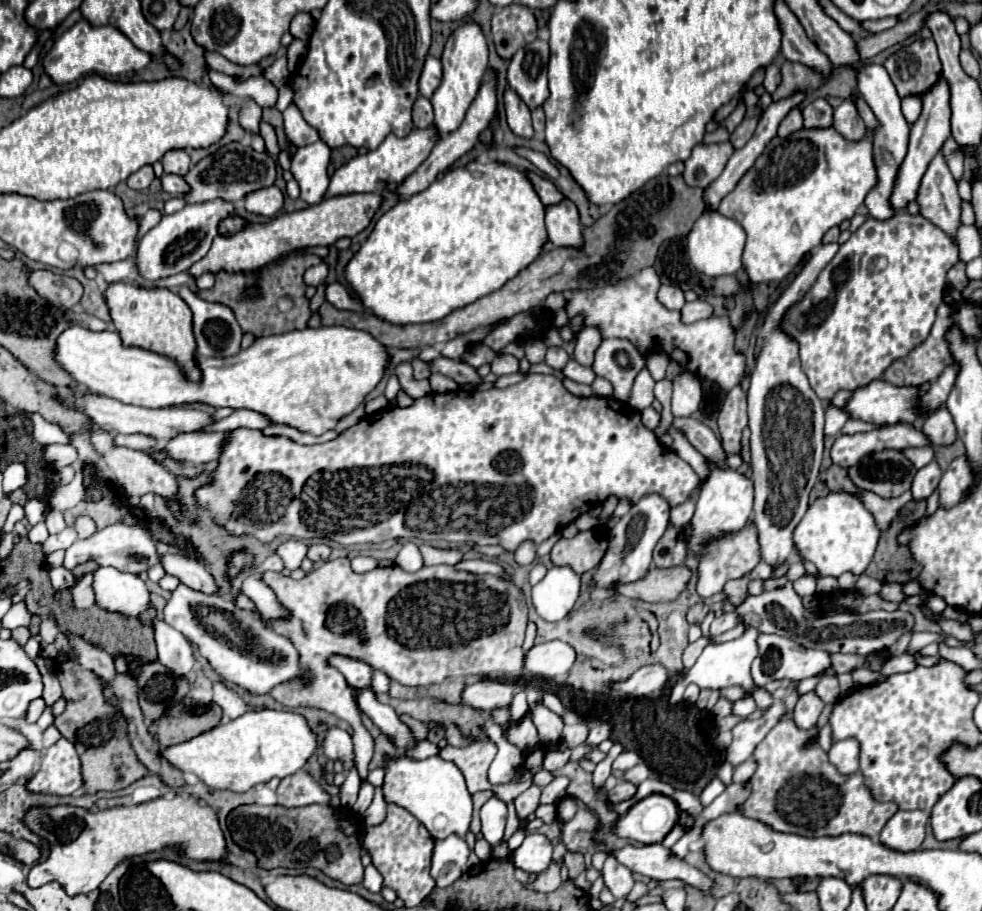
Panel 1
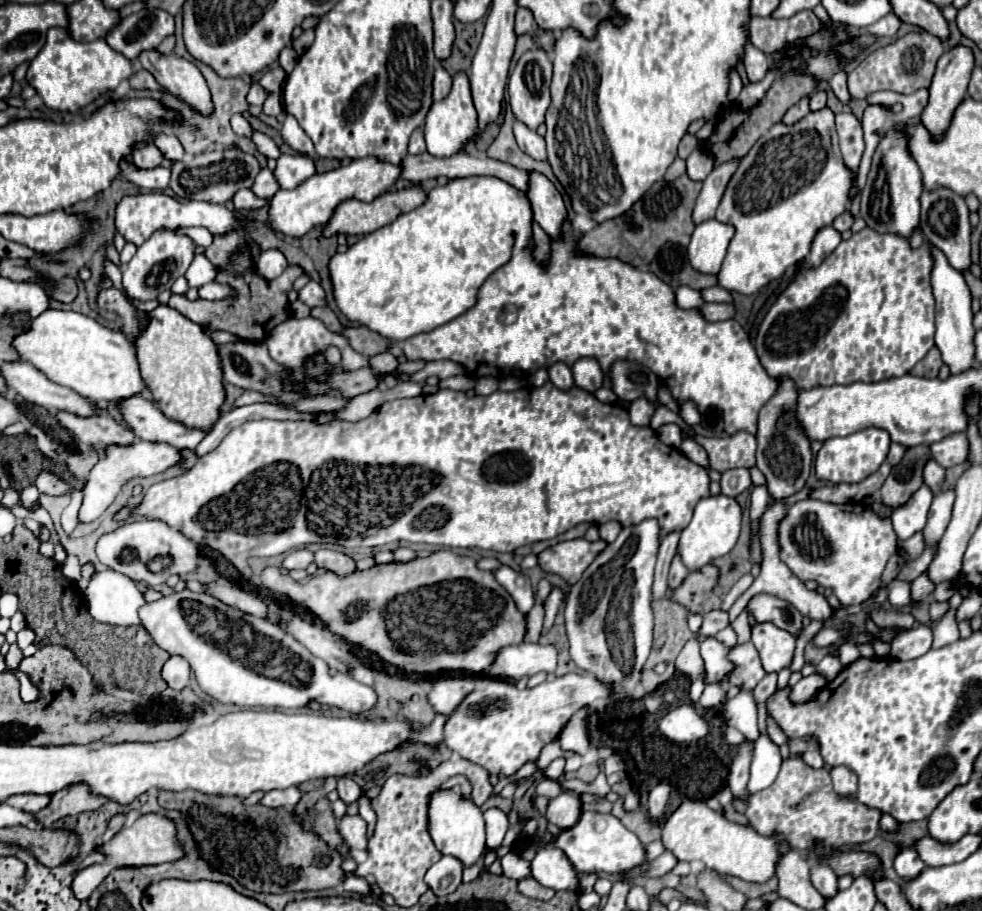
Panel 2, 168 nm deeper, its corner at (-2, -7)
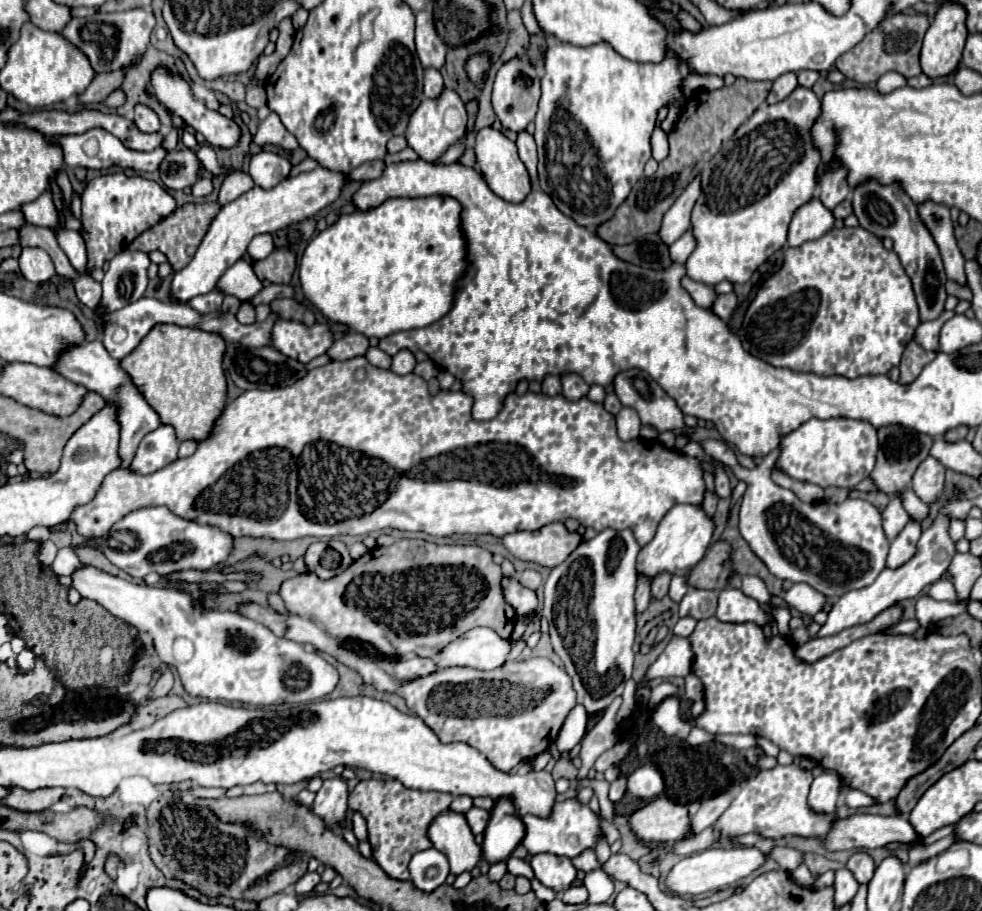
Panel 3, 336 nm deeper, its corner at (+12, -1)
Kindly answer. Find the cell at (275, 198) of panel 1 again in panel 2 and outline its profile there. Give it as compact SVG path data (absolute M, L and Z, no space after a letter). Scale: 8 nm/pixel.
M242 188L240 192L236 192L236 196L234 196L232 202L234 202L236 210L246 210L246 212L250 212L250 210L260 210L260 208L268 206L268 204L270 204L270 198L260 198L260 196L256 196L252 190Z

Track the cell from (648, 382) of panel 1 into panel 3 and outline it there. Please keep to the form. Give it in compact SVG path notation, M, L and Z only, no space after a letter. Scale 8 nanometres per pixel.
M622 408L618 414L616 414L616 428L618 428L618 436L620 440L634 440L640 436L640 418L636 414L636 410L632 408Z

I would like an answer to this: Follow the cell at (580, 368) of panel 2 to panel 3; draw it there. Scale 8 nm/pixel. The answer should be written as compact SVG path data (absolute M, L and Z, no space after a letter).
M566 374L562 378L562 394L568 400L580 400L580 398L584 398L588 394L588 388L590 386L578 374Z

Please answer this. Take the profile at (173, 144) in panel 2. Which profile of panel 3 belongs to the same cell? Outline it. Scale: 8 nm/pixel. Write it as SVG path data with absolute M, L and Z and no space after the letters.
M136 104L134 106L134 124L142 132L156 132L156 130L160 130L160 122L158 122L156 112L152 108L144 106L144 104Z

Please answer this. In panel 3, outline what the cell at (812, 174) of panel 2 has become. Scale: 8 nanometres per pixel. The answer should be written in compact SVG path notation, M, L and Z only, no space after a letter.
M796 86L796 90L778 104L770 106L762 102L754 114L740 124L736 134L718 150L718 154L714 154L702 168L702 194L692 210L692 234L696 238L696 250L686 260L686 274L692 280L710 286L722 282L724 278L732 284L748 282L756 268L786 244L792 214L814 196L818 186L816 170L820 164L820 154L810 140L810 128L818 116L818 96L810 88Z

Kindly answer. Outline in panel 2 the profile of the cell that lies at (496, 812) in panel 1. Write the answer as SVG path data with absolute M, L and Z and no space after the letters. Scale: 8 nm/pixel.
M490 808L484 812L484 820L486 820L486 846L500 848L508 830L508 816L498 808Z

